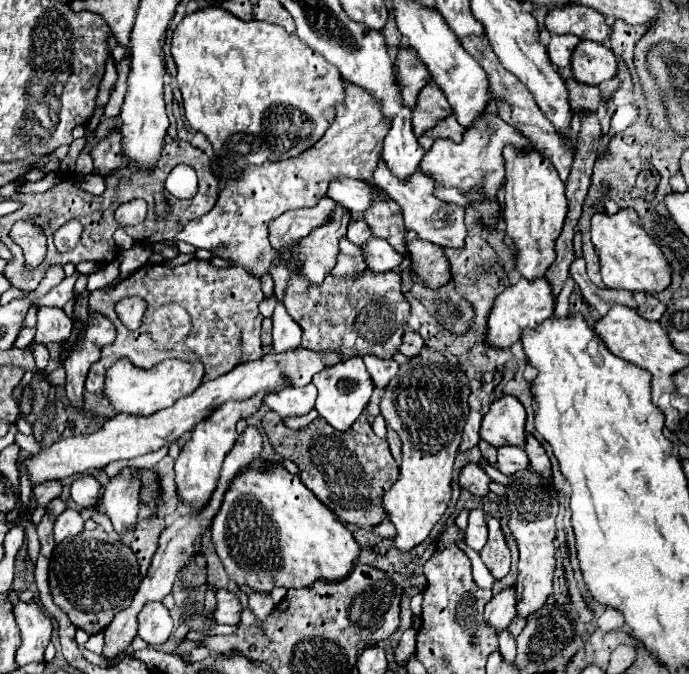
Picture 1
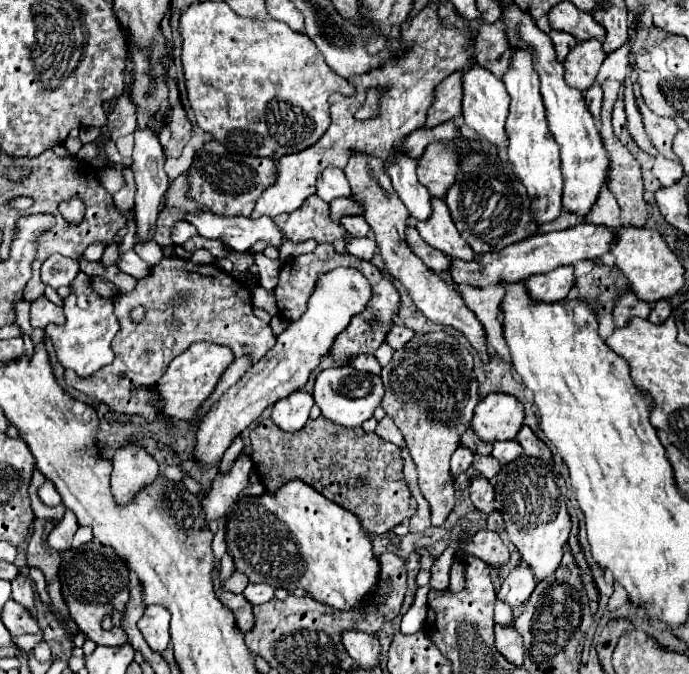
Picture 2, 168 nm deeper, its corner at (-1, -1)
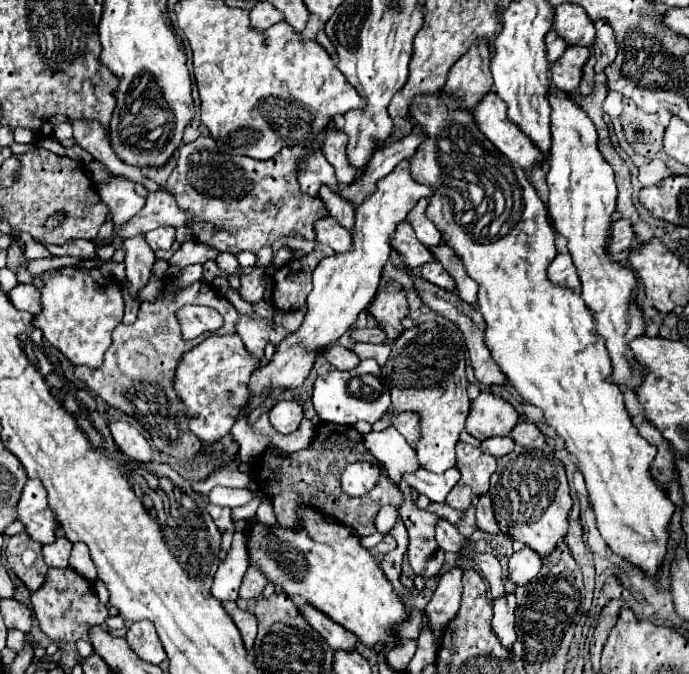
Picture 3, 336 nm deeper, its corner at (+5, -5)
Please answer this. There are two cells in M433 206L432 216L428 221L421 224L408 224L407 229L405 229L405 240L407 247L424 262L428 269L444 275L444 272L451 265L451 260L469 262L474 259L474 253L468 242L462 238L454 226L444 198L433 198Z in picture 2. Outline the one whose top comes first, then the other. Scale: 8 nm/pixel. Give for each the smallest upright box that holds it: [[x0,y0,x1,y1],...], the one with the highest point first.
[[414,198,473,261],[405,224,451,275]]

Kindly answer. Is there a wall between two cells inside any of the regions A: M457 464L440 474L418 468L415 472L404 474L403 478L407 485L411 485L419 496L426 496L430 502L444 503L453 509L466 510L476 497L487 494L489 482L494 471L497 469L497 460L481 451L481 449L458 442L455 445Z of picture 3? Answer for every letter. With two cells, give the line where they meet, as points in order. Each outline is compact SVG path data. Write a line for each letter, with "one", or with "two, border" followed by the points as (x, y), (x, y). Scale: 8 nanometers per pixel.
A: two, border (456, 465), (460, 476), (445, 497), (445, 501)

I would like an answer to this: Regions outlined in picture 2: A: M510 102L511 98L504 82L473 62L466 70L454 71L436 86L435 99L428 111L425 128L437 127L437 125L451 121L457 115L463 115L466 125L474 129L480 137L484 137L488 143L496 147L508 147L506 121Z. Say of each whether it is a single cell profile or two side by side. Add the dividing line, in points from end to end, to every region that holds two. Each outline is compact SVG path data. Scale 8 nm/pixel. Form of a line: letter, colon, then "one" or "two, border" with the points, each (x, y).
A: two, border (465, 70), (461, 75), (461, 114)

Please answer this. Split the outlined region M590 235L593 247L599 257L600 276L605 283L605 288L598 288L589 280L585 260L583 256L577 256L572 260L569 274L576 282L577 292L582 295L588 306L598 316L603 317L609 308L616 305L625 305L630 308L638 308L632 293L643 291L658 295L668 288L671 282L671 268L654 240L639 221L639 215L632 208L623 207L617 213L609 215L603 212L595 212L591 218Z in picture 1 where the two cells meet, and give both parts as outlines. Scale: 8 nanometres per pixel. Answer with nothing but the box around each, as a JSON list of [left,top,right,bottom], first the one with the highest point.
[[590,207,671,295],[569,256,638,316]]

